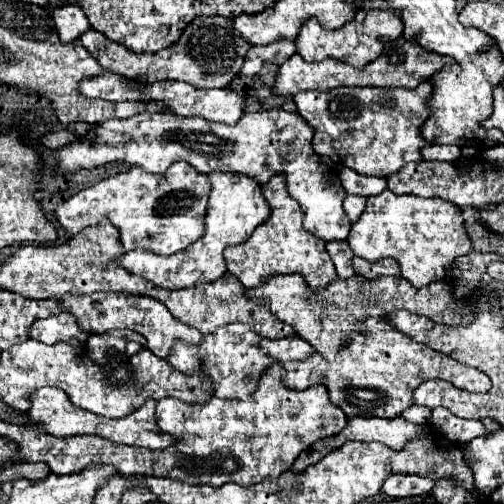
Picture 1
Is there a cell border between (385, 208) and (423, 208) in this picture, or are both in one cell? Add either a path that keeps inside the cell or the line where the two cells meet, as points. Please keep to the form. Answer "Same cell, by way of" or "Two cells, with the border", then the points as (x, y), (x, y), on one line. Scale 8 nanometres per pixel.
Same cell, by way of (404, 205)

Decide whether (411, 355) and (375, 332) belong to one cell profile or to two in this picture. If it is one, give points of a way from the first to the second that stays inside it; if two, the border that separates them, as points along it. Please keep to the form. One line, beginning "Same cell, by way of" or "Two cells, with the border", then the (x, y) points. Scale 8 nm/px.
Same cell, by way of (391, 349)

